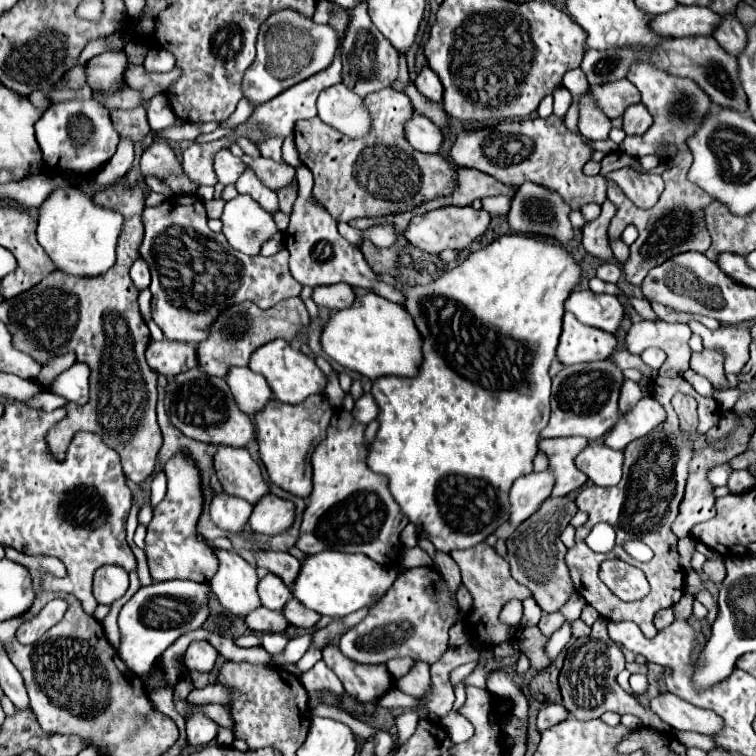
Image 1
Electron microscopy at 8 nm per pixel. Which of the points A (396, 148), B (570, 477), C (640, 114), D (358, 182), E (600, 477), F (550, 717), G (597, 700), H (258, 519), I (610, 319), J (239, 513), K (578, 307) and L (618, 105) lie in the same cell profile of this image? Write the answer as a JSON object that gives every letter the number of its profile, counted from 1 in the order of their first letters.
{"A":1,"B":2,"C":3,"D":1,"E":4,"F":5,"G":6,"H":7,"I":8,"J":9,"K":8,"L":10}

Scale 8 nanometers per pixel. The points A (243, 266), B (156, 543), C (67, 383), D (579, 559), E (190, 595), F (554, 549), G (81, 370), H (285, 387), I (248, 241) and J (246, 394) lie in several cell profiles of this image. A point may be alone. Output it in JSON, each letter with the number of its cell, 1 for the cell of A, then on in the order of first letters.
{"A":1,"B":2,"C":3,"D":4,"E":5,"F":6,"G":3,"H":7,"I":8,"J":9}

